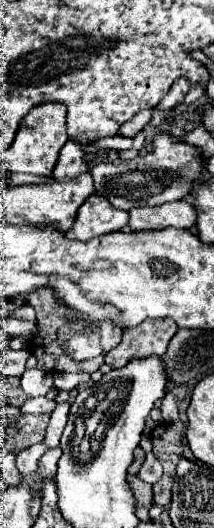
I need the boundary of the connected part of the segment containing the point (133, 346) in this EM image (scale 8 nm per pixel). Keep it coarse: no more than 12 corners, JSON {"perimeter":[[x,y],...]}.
{"perimeter":[[170,318],[124,330],[106,354],[110,368],[162,354],[178,326]]}

